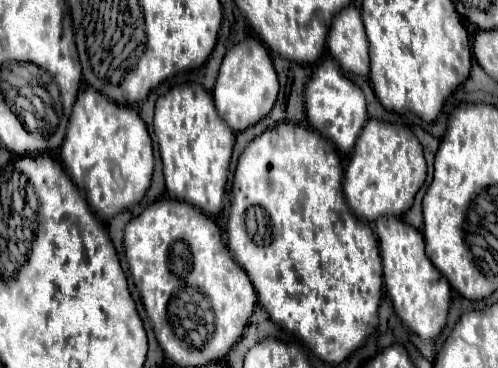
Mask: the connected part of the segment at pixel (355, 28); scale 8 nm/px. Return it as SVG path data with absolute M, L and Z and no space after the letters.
M346 6L334 16L328 34L328 50L346 72L368 74L368 38L364 36L360 12L354 6Z

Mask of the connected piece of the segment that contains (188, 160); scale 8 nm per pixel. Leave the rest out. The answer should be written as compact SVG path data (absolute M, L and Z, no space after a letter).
M188 82L160 96L154 112L154 134L160 146L168 196L184 200L212 218L218 216L226 194L234 132L216 112L212 94L204 86Z

